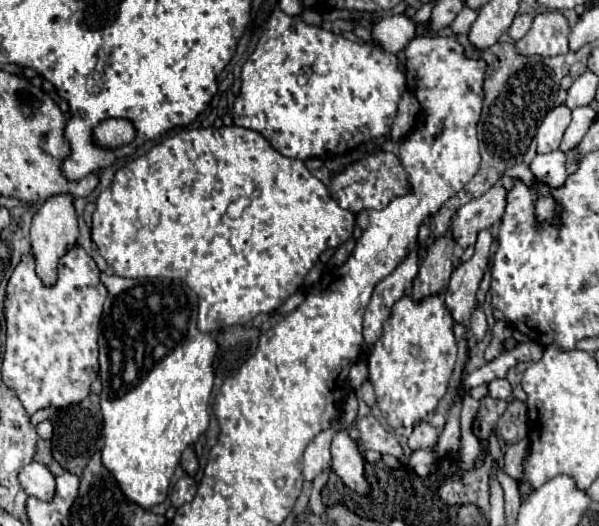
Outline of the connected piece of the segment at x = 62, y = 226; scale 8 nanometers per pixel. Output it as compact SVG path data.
M68 194L50 196L42 208L32 218L32 252L36 256L36 274L44 284L54 284L56 280L56 264L64 252L68 252L78 240L78 218L74 210L74 198Z

